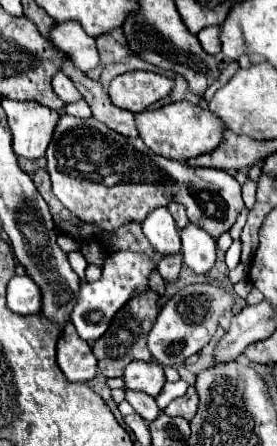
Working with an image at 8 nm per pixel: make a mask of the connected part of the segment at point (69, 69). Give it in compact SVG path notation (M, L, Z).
M68 57L62 59L60 71L74 81L76 89L78 89L80 95L86 99L86 103L88 103L90 109L92 109L92 115L94 115L98 121L102 121L104 125L108 125L110 129L114 129L114 131L120 133L120 135L138 137L134 113L116 107L116 105L110 101L108 91L102 87L100 81L94 81L94 79L86 77L82 71L78 71Z

